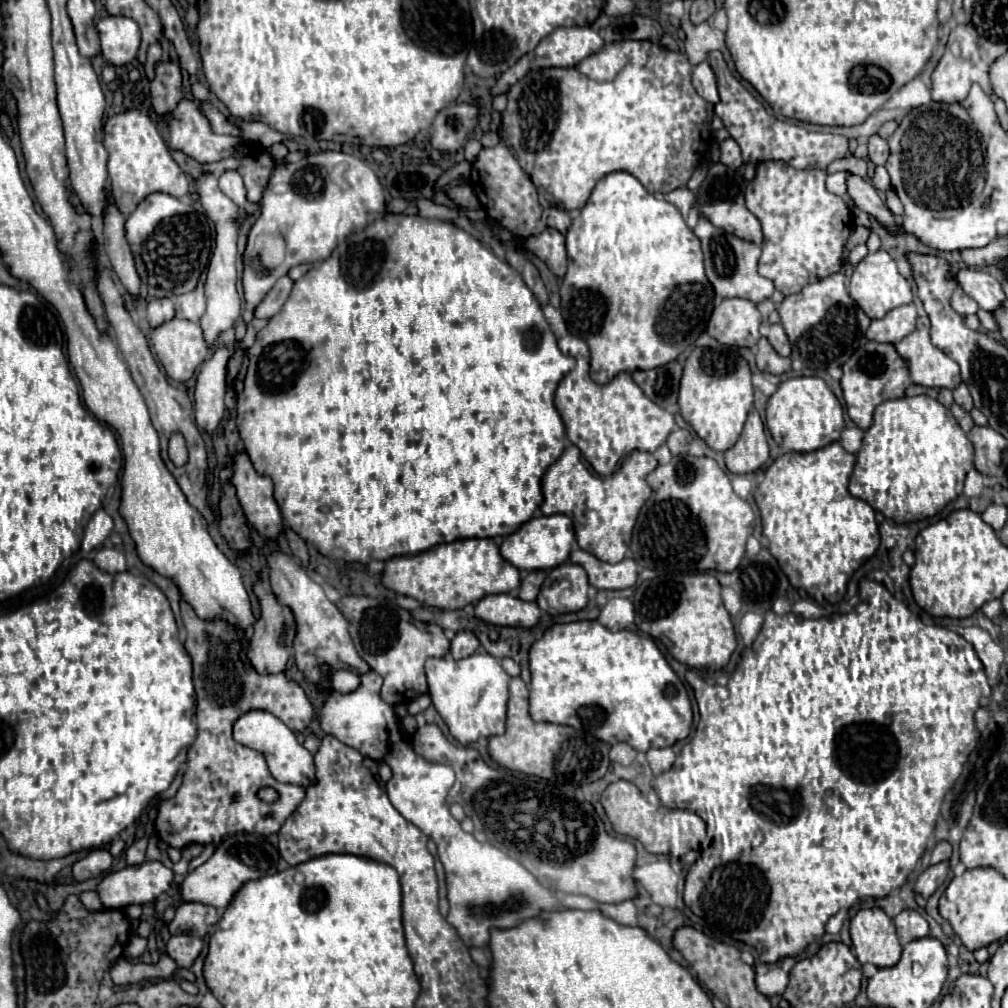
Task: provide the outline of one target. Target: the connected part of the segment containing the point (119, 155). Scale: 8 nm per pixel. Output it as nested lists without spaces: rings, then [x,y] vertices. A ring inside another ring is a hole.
[[[128,110],[108,118],[104,124],[104,146],[108,150],[108,174],[112,196],[126,218],[136,210],[140,200],[144,200],[152,192],[164,192],[176,198],[188,194],[188,176],[172,160],[170,148],[160,136],[156,122],[142,110]]]

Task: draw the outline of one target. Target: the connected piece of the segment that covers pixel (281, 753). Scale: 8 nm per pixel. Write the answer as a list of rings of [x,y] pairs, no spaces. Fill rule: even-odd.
[[[250,710],[248,714],[240,716],[238,722],[234,724],[234,740],[254,748],[258,752],[262,752],[266,756],[270,774],[280,780],[280,782],[288,782],[288,784],[300,784],[302,788],[308,788],[310,784],[316,782],[316,766],[312,760],[312,754],[296,742],[294,732],[290,732],[276,716],[272,716],[270,712],[264,710]]]

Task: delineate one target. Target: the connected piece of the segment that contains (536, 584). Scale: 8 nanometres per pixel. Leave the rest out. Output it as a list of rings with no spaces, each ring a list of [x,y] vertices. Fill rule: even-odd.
[[[540,570],[540,572],[528,572],[522,580],[522,586],[520,586],[520,598],[522,600],[536,600],[538,592],[540,592],[540,586],[544,582],[546,574]]]

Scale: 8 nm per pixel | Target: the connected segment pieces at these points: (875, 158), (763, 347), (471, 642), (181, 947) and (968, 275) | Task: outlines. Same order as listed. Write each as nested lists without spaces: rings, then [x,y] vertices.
[[[878,134],[870,136],[870,140],[868,140],[868,158],[874,164],[886,164],[886,160],[888,160],[888,144]]]
[[[760,338],[758,342],[758,350],[756,350],[756,364],[762,372],[770,372],[770,374],[784,374],[792,370],[792,360],[780,356],[766,338]]]
[[[458,632],[456,638],[452,640],[452,646],[450,646],[450,654],[460,660],[460,658],[466,658],[470,654],[474,654],[478,650],[480,642],[478,638],[472,634],[472,632]]]
[[[176,934],[170,938],[166,952],[180,968],[190,968],[198,958],[198,954],[202,952],[202,948],[204,948],[204,942],[200,938],[190,934]]]
[[[960,270],[956,278],[964,292],[972,296],[980,304],[980,308],[988,312],[994,312],[1006,300],[1002,284],[982,270]]]

